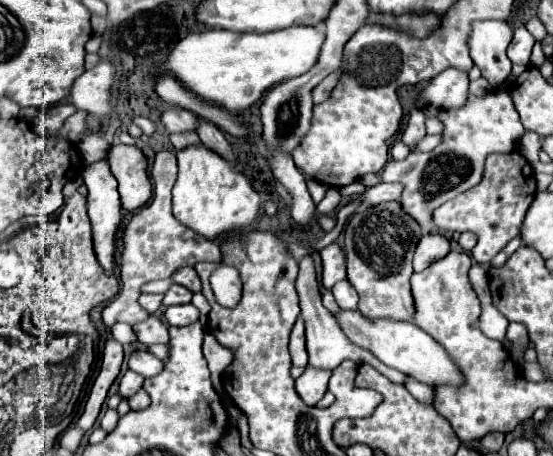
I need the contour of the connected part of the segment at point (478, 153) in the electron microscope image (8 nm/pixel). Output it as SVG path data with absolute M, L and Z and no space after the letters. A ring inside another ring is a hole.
M492 91L486 97L470 95L462 109L438 111L438 115L444 123L444 141L434 151L410 153L404 161L388 161L382 171L382 181L398 181L404 187L398 203L420 223L424 235L434 229L432 211L436 207L480 183L486 155L510 153L524 133L508 91Z

